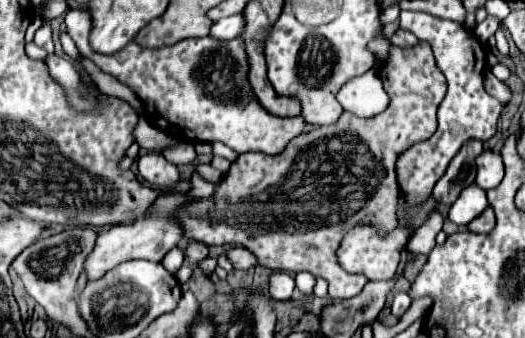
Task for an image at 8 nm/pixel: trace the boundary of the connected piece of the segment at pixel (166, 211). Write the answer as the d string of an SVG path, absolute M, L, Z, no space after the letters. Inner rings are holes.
M198 173L192 175L192 191L186 195L174 195L174 197L160 197L154 205L154 209L150 211L150 215L140 217L138 221L130 223L130 225L116 225L110 227L108 231L98 235L96 247L94 251L88 255L86 259L86 277L88 281L98 281L104 277L104 273L108 273L110 269L114 269L116 265L124 263L124 261L132 261L132 259L146 259L146 261L156 261L160 263L164 259L164 255L176 247L182 241L182 229L176 223L176 211L180 209L182 203L190 201L190 199L198 199L198 197L212 197L214 193L214 183L204 181Z

